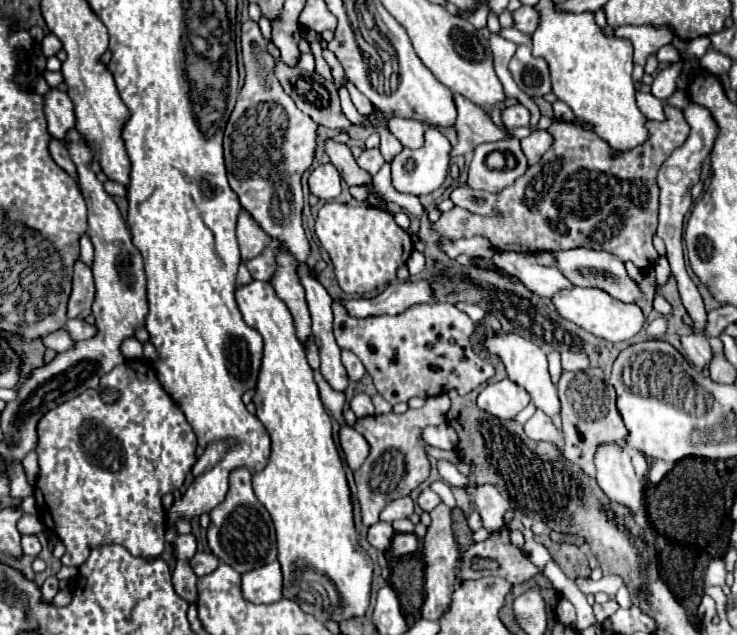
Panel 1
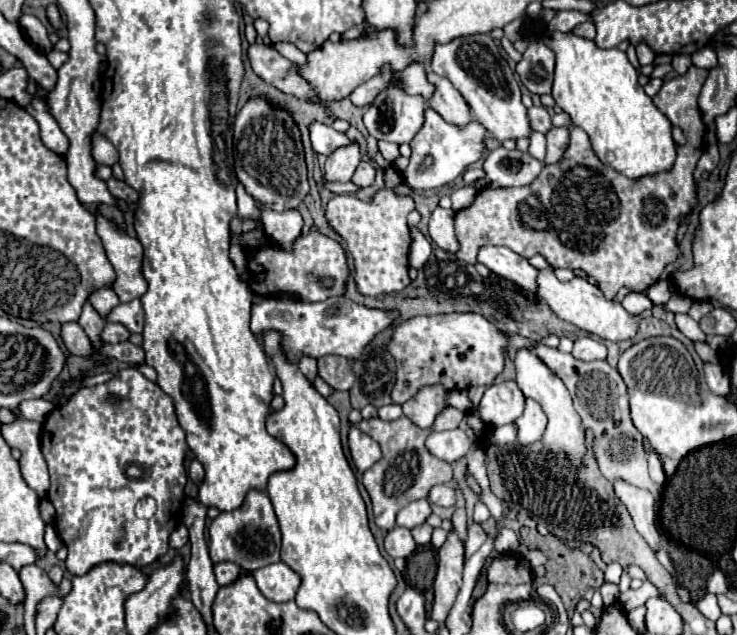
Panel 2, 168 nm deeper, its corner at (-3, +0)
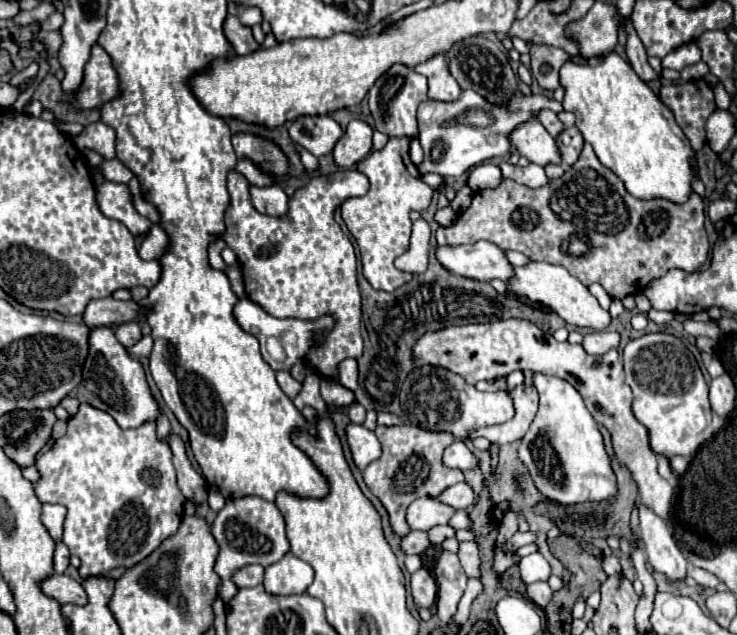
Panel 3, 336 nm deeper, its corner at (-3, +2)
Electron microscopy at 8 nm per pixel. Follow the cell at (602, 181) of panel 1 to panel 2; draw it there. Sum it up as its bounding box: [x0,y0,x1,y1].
[456,67,708,299]

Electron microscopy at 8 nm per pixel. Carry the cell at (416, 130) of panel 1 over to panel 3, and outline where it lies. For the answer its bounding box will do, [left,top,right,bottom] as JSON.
[368,65,428,137]

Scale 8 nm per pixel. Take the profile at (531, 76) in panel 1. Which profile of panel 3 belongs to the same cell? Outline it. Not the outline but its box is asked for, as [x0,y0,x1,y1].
[530,45,570,91]

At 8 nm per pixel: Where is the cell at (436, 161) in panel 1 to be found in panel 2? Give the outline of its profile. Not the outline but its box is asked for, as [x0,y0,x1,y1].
[404,107,488,191]

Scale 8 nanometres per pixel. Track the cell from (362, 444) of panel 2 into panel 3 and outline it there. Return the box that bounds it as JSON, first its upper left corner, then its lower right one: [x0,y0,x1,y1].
[346,423,382,471]

